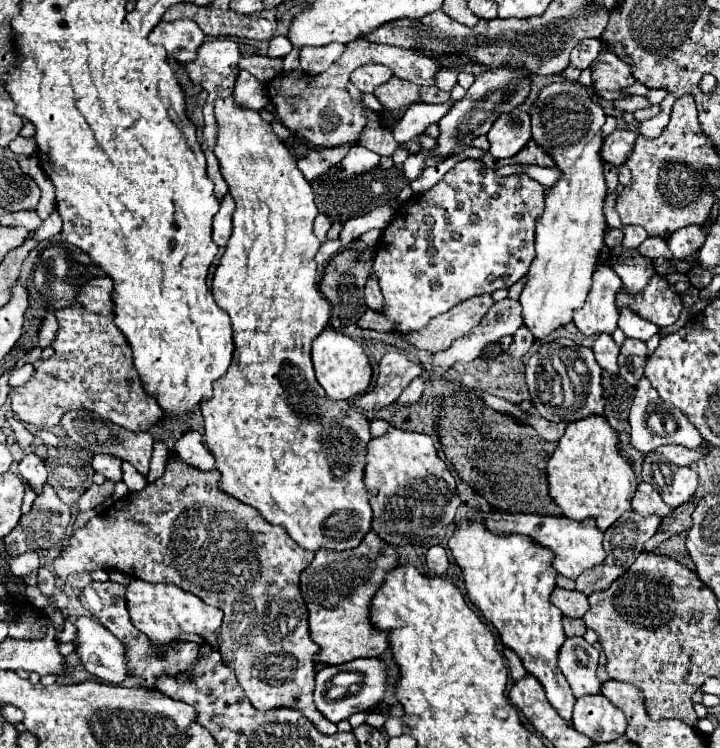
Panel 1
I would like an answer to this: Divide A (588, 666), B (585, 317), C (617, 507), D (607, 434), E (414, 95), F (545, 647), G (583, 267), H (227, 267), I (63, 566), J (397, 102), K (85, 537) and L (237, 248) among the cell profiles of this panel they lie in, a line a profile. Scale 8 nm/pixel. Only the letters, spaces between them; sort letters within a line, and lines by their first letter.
A
B
C D
E J
F
G
H L
I K

